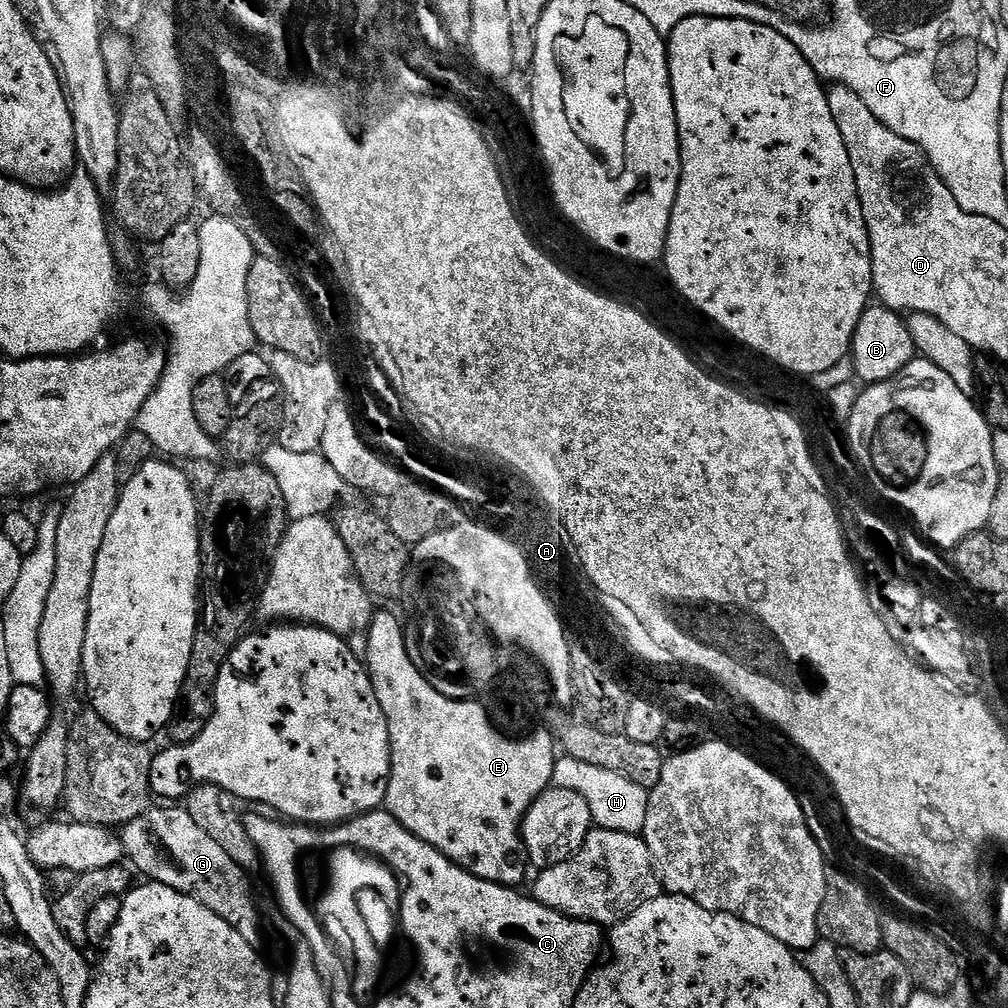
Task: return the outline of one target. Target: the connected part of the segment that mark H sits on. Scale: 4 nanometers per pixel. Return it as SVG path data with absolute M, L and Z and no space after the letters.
M561 755L554 766L552 784L557 788L577 792L582 798L586 798L592 811L592 819L599 827L619 832L643 833L649 789L630 782L630 778L622 778L622 774L614 774L614 770L586 766L586 762L578 762L578 758Z

